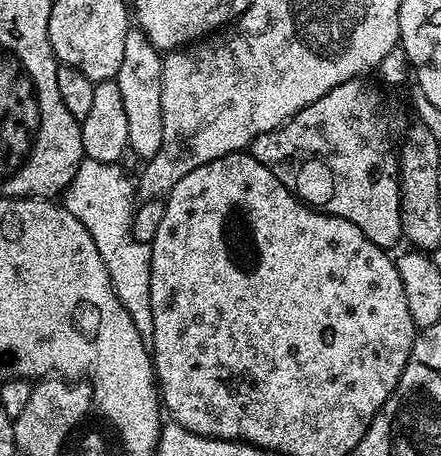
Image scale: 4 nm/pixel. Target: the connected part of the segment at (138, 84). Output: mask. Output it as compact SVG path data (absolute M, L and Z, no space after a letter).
M131 29L124 41L124 59L120 63L115 82L120 85L120 95L124 102L124 113L127 114L129 148L143 160L150 160L154 157L163 144L163 111L160 109L160 89L163 85L162 55L148 41L140 29Z

